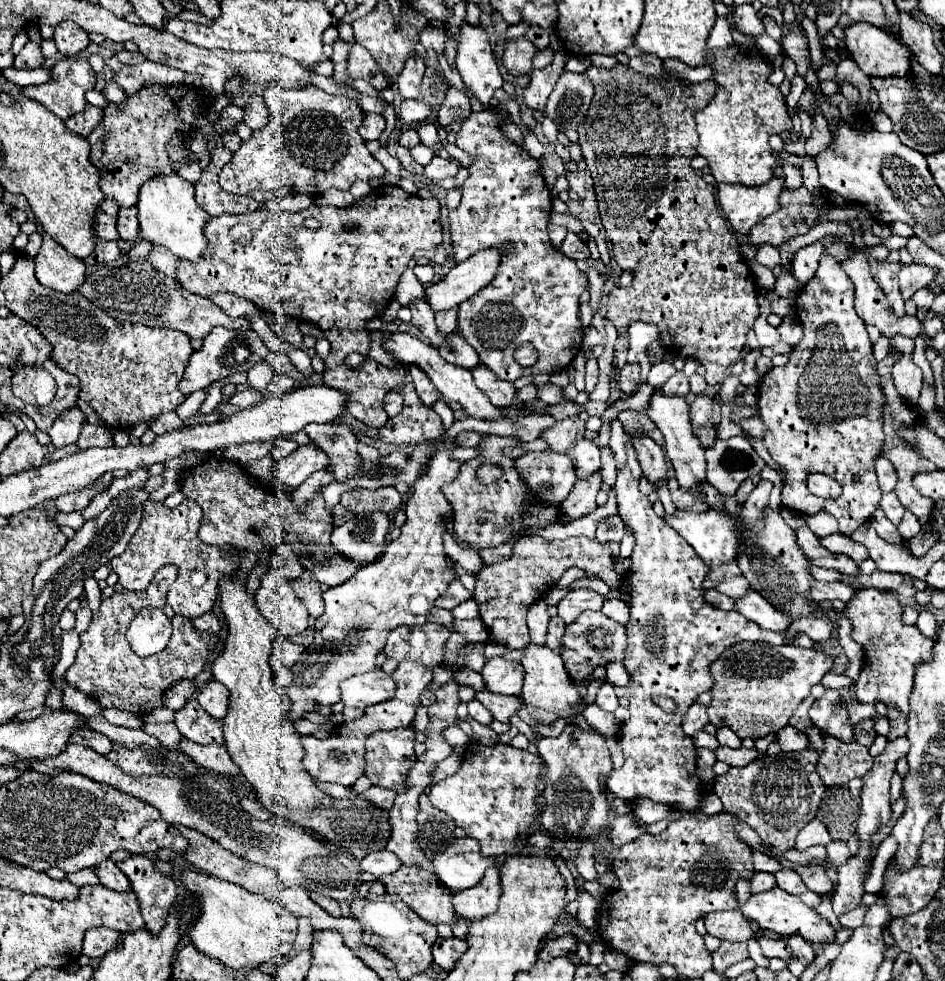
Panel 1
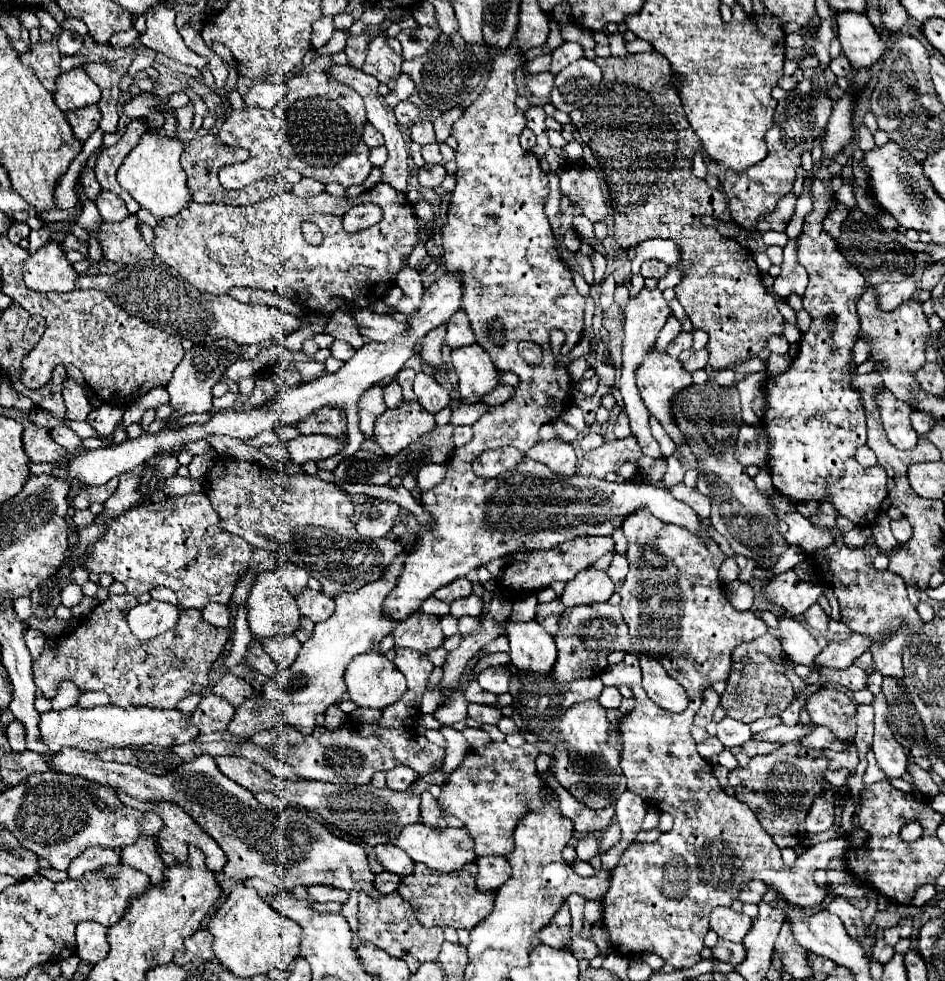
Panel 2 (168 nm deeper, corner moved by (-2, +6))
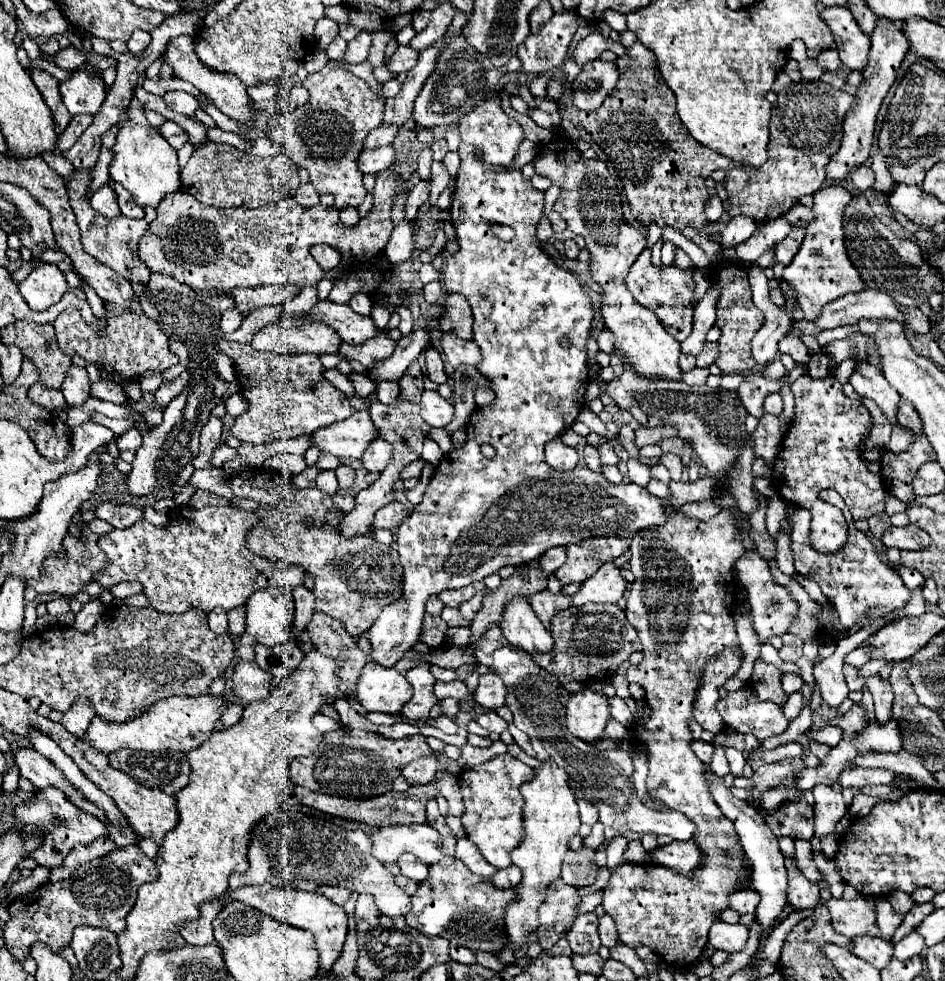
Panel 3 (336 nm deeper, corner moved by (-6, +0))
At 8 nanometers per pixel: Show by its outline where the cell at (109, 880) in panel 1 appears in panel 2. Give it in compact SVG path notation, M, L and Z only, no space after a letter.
M89 848L85 850L79 858L75 858L67 870L69 878L79 878L85 872L93 872L93 870L101 870L103 866L117 866L121 864L119 854L109 850L109 848Z

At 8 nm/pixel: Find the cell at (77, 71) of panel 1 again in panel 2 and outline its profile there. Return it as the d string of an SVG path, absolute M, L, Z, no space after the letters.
M77 66L57 78L57 90L53 94L55 104L63 110L77 110L89 104L97 104L101 98L99 86L89 78L85 66Z

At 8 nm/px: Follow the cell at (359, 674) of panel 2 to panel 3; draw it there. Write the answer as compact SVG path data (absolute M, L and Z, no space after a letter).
M367 662L357 682L357 698L369 712L397 714L411 700L413 688L395 668Z

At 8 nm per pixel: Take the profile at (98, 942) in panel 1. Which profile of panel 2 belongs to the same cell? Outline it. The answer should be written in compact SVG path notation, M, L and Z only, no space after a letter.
M81 922L75 930L77 936L77 956L85 962L97 964L109 952L107 928L99 922Z

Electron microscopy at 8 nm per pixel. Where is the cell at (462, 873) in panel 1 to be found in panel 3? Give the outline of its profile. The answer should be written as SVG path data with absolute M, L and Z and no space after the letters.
M429 824L373 828L367 834L373 842L373 856L381 862L397 862L405 852L415 854L425 864L435 864L443 858L439 832Z

